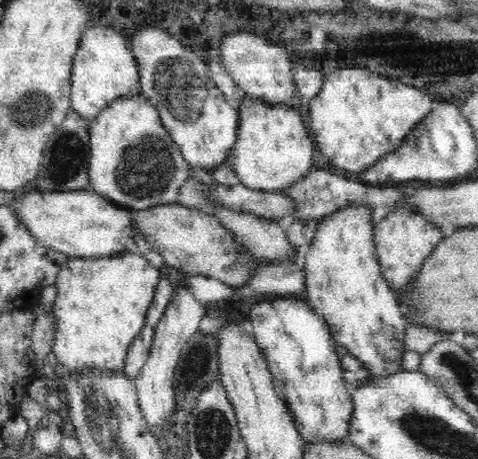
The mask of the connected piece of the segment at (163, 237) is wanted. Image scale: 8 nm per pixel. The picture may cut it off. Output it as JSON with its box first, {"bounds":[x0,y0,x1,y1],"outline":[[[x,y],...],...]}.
{"bounds":[129,204,268,288],"outline":[[[166,204],[152,206],[144,211],[129,209],[129,212],[138,239],[144,239],[152,251],[162,256],[168,267],[177,267],[181,271],[208,276],[242,288],[249,280],[249,265],[268,264],[252,257],[235,242],[233,234],[222,226],[218,218],[202,210]]]}

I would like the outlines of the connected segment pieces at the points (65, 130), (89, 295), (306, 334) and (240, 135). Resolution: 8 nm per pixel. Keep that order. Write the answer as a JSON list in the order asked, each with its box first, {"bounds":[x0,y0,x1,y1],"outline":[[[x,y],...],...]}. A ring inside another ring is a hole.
[{"bounds":[28,107,90,190],"outline":[[[72,107],[69,108],[68,114],[66,114],[66,118],[64,119],[64,122],[56,128],[54,132],[49,136],[47,139],[47,144],[45,146],[44,150],[44,156],[41,159],[40,163],[40,170],[38,171],[38,174],[36,176],[36,179],[32,182],[32,184],[28,184],[28,187],[33,187],[34,185],[37,188],[41,188],[42,190],[80,190],[80,189],[86,189],[89,187],[89,162],[90,162],[90,152],[89,152],[89,134],[88,134],[88,128],[89,128],[90,120],[88,118],[84,118],[83,116],[80,116],[78,112],[76,112]]]},{"bounds":[48,251,161,372],"outline":[[[126,251],[115,253],[114,255],[110,256],[100,256],[98,258],[79,258],[70,256],[69,258],[66,258],[66,261],[67,262],[61,267],[55,284],[53,285],[56,288],[56,298],[50,310],[48,310],[52,311],[52,317],[56,319],[53,353],[55,354],[57,360],[66,366],[66,368],[68,368],[71,372],[80,372],[80,369],[78,368],[86,368],[86,366],[99,368],[100,370],[122,371],[122,366],[124,366],[124,358],[127,356],[127,351],[130,344],[136,339],[136,336],[140,335],[140,331],[144,328],[146,310],[148,310],[148,306],[150,306],[152,303],[156,286],[161,280],[159,270],[152,268],[150,262],[144,257],[144,255],[140,255],[138,253],[133,254],[132,252]]]},{"bounds":[246,295,354,442],"outline":[[[297,295],[262,299],[252,306],[246,320],[252,326],[255,342],[303,439],[310,442],[344,441],[354,403],[344,385],[341,361],[336,354],[337,344],[328,323]]]},{"bounds":[229,94,315,193],"outline":[[[244,94],[238,106],[238,132],[230,152],[229,163],[236,176],[248,188],[266,193],[290,186],[310,170],[315,141],[308,136],[298,109],[285,104],[272,104]]]}]

